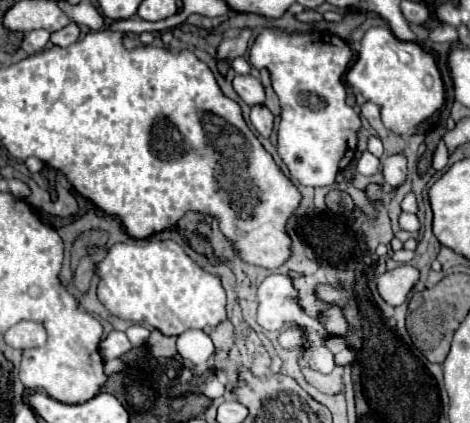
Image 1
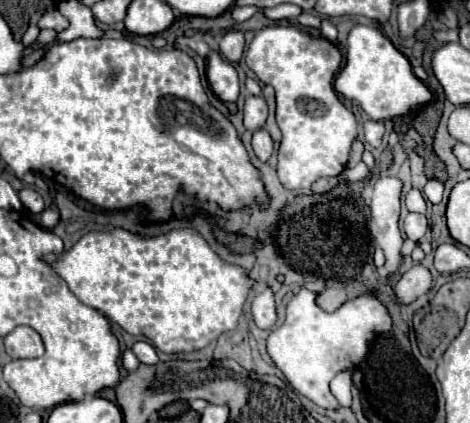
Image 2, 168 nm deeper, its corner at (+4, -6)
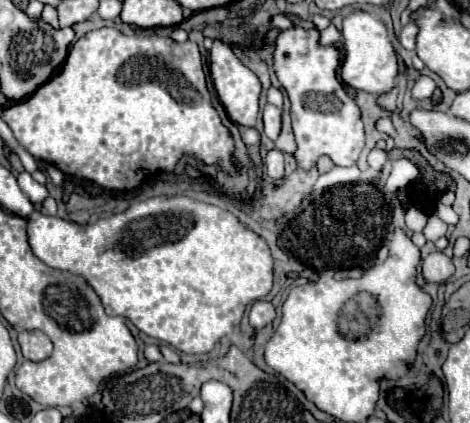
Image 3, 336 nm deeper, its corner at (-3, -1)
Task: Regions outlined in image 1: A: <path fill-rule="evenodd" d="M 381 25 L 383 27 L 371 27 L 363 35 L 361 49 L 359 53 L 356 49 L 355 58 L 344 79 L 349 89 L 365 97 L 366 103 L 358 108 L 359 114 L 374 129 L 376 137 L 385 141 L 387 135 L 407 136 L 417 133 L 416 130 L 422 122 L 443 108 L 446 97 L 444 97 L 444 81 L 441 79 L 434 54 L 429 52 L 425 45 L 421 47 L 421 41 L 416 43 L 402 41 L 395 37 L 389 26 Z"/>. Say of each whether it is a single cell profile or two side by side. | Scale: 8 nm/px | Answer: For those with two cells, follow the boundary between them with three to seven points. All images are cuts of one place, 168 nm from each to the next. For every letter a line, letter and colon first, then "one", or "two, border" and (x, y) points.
A: two, border (366, 102), (370, 101), (378, 107), (380, 120), (392, 133)

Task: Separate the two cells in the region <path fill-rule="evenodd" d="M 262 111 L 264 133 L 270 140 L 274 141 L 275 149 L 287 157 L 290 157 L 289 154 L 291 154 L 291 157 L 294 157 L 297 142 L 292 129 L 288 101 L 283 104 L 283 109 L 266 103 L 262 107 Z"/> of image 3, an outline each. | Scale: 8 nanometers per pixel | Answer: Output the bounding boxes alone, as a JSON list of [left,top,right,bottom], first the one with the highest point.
[[273,101,297,157],[262,103,283,141]]

